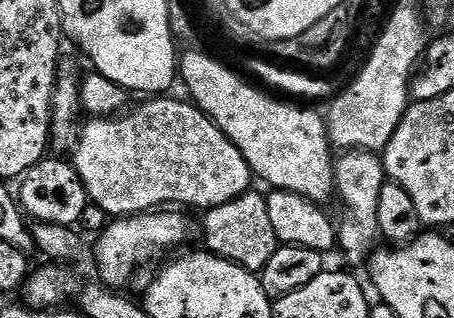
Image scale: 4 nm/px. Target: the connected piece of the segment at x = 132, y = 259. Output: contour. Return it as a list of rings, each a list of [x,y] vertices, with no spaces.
[[[154,210],[140,212],[137,216],[127,216],[106,223],[97,240],[97,272],[100,283],[114,289],[124,289],[124,284],[133,280],[133,275],[148,260],[164,254],[168,248],[177,248],[189,236],[189,220],[181,210]]]

